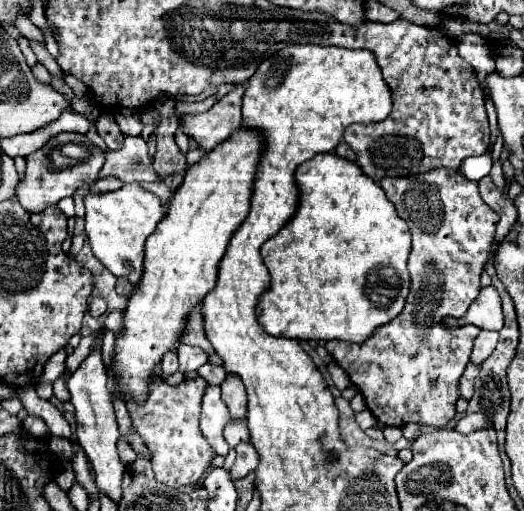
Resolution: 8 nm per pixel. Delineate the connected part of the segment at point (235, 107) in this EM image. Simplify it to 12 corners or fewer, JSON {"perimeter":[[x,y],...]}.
{"perimeter":[[235,86],[211,110],[183,116],[183,132],[205,152],[241,124],[245,86]]}

